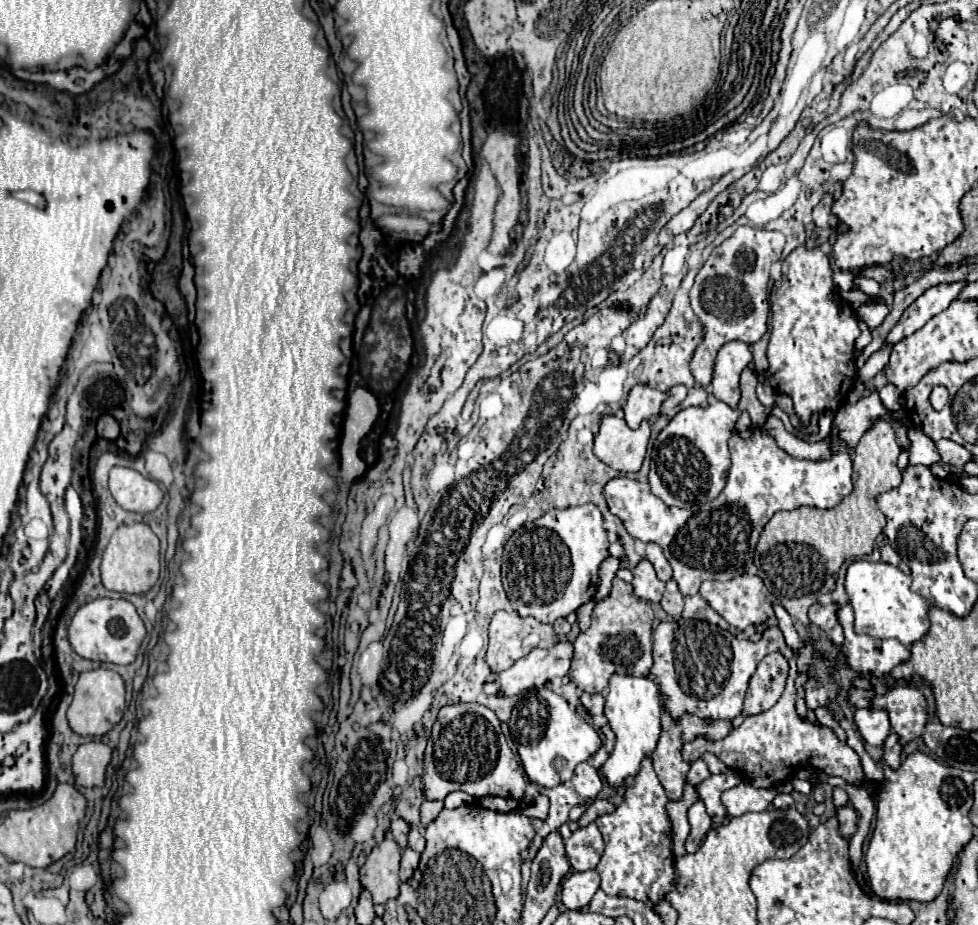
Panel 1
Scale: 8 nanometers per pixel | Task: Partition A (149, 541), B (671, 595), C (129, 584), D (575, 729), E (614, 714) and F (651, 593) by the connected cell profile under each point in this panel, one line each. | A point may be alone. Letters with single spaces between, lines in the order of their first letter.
A C
B
D
E
F

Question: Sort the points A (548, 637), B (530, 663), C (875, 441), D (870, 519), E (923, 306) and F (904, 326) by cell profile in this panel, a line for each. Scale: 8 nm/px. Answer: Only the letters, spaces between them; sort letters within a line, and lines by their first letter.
A
B
C D
E F

